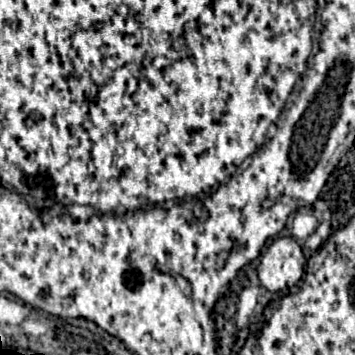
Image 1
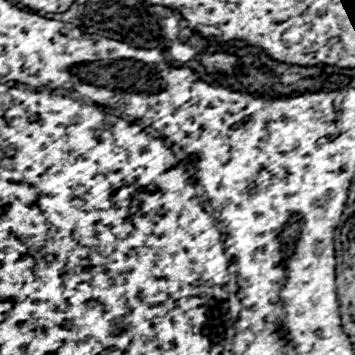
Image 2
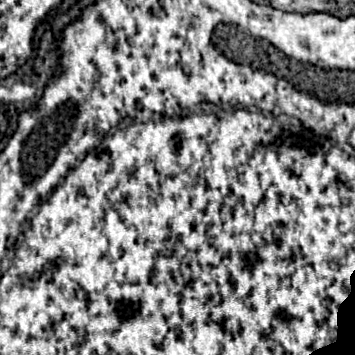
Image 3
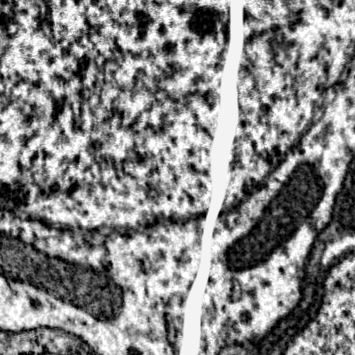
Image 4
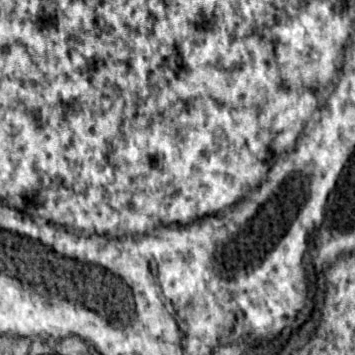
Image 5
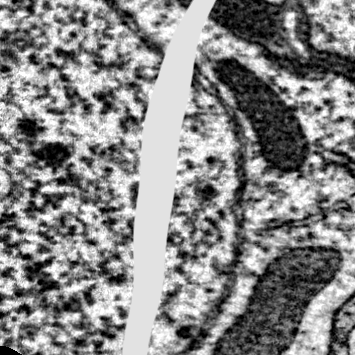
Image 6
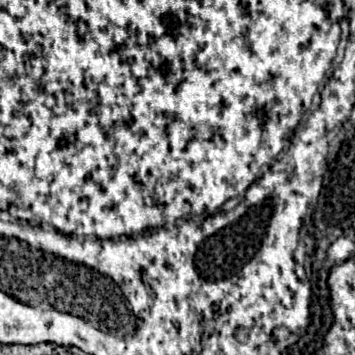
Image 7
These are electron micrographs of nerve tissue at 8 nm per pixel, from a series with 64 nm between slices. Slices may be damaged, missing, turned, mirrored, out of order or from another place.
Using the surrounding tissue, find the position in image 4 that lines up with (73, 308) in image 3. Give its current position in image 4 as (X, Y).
(271, 25)

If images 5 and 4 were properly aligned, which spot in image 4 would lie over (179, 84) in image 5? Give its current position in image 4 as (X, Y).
(168, 83)

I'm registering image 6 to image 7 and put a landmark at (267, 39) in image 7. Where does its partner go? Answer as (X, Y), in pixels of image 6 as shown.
(62, 46)

